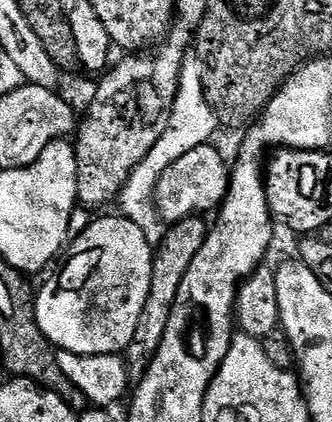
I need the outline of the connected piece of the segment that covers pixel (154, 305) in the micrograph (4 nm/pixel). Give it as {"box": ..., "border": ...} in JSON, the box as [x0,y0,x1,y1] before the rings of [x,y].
{"box":[124,217,210,383],"border":[[[191,217],[180,223],[171,224],[155,248],[146,309],[142,309],[142,317],[138,317],[138,329],[134,333],[134,341],[130,341],[124,359],[131,382],[138,383],[148,372],[158,353],[158,347],[162,345],[162,337],[166,337],[166,325],[170,325],[170,313],[174,309],[178,289],[182,286],[182,277],[186,277],[190,261],[194,261],[198,249],[202,249],[210,230],[209,224],[207,222],[204,224],[203,221],[203,218]]]}

